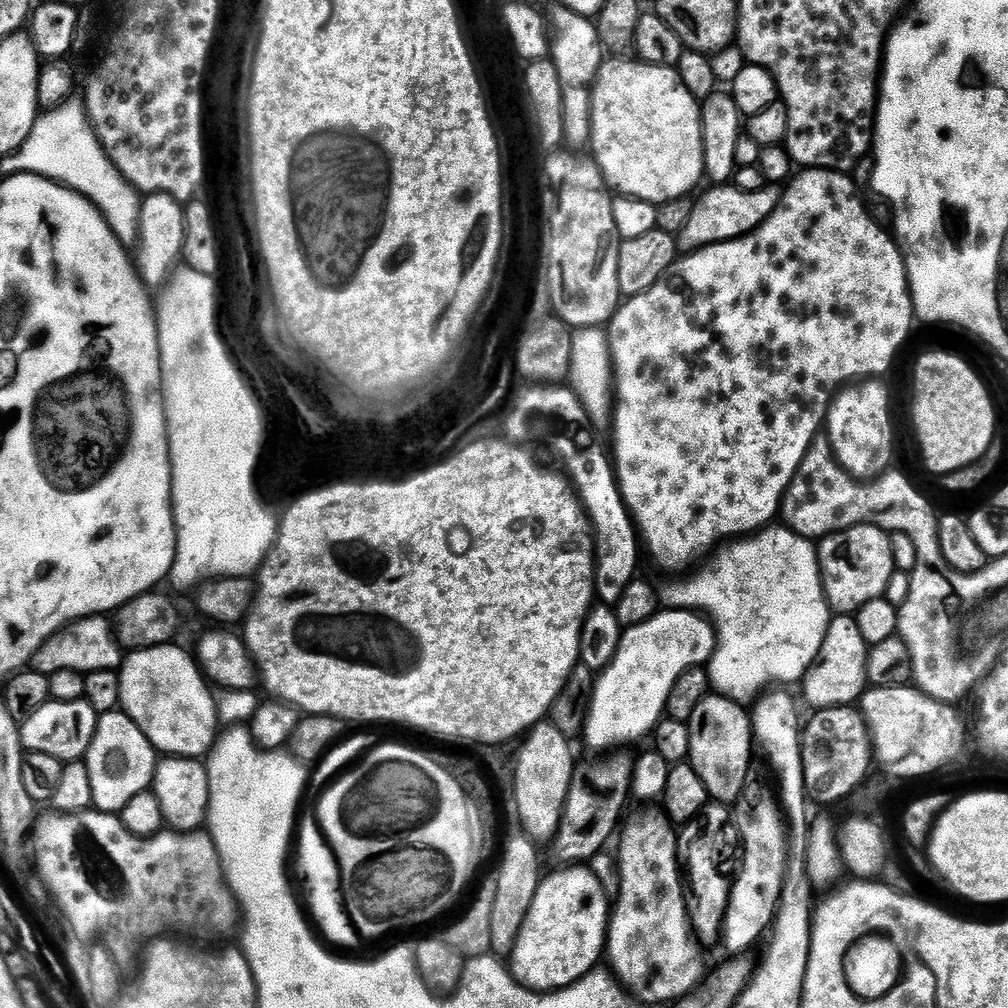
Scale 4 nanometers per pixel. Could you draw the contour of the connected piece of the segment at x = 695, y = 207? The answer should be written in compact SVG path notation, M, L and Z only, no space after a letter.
M712 186L700 201L691 205L689 218L678 233L678 248L681 253L696 252L711 244L721 244L747 236L756 229L780 204L781 189L776 186L763 186L757 192L743 192L731 186Z

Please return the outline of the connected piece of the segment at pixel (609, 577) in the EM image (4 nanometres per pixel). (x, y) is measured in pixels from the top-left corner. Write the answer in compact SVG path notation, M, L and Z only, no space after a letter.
M607 451L584 452L580 460L572 460L572 466L566 472L576 489L581 504L584 505L584 511L588 513L594 533L595 595L603 603L615 606L622 598L626 586L630 586L630 582L638 576L636 567L640 564L640 548L642 552L638 529L628 511L628 505L624 503L624 496L620 493L616 469Z

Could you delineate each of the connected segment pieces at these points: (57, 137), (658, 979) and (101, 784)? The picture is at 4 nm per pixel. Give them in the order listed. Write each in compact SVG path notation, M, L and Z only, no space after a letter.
M68 98L59 106L37 115L24 144L7 157L6 164L8 164L9 173L35 172L37 176L45 176L47 180L55 180L57 184L80 192L103 212L104 219L107 220L121 242L137 239L140 230L141 193L124 179L123 174L112 165L110 158L104 153L104 147L101 146L100 139L96 137L92 123L88 120L88 109L85 108L83 99Z
M660 810L644 812L624 826L618 832L620 897L615 897L610 912L606 960L612 963L615 979L635 999L645 1005L675 1002L696 991L706 972L696 958L682 864L676 861L677 829Z
M122 710L103 713L95 721L92 730L92 741L88 743L88 754L83 759L84 765L88 767L90 774L90 790L92 791L92 803L99 811L118 814L134 798L134 794L142 794L149 791L152 780L156 777L156 765L158 753L152 747L152 743L138 730L138 726Z

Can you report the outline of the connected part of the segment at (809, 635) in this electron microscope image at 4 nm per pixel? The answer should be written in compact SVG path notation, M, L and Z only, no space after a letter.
M786 526L776 527L765 527L755 534L733 539L731 542L717 547L711 553L713 556L709 558L708 564L702 565L693 576L688 576L685 580L676 580L673 584L666 585L664 592L662 588L662 600L669 609L695 610L697 613L703 614L710 621L716 632L716 648L713 649L712 658L706 665L708 678L711 687L719 695L724 696L728 700L734 700L737 704L747 705L749 702L755 701L761 693L771 689L773 686L799 685L803 681L804 675L808 673L810 665L816 660L817 654L822 650L822 642L826 638L828 627L832 624L832 617L834 615L832 609L828 606L828 599L824 597L824 583L820 580L820 558L817 545L811 540L804 539L797 532L792 532Z

